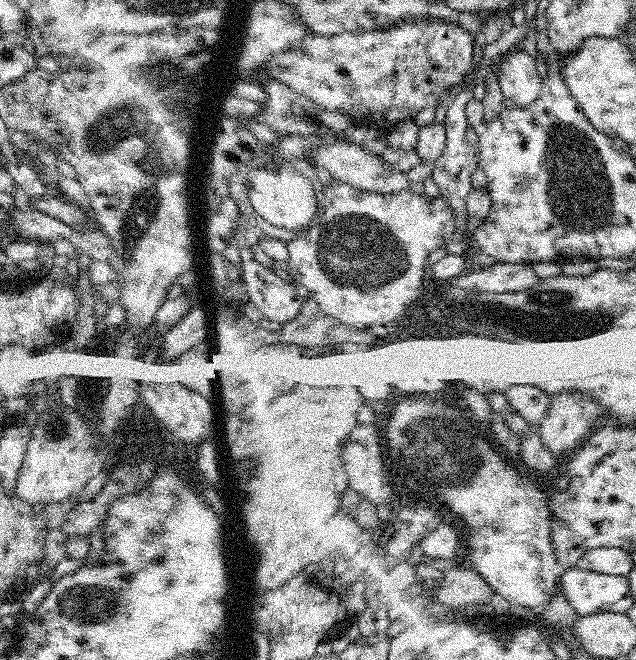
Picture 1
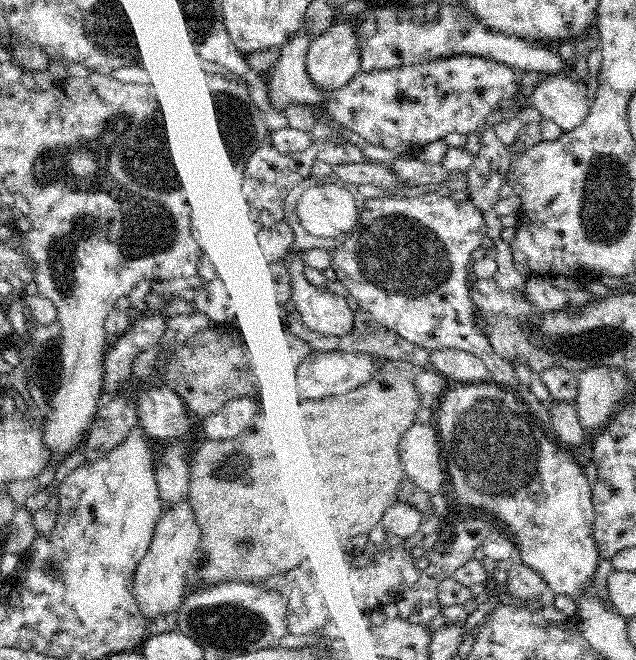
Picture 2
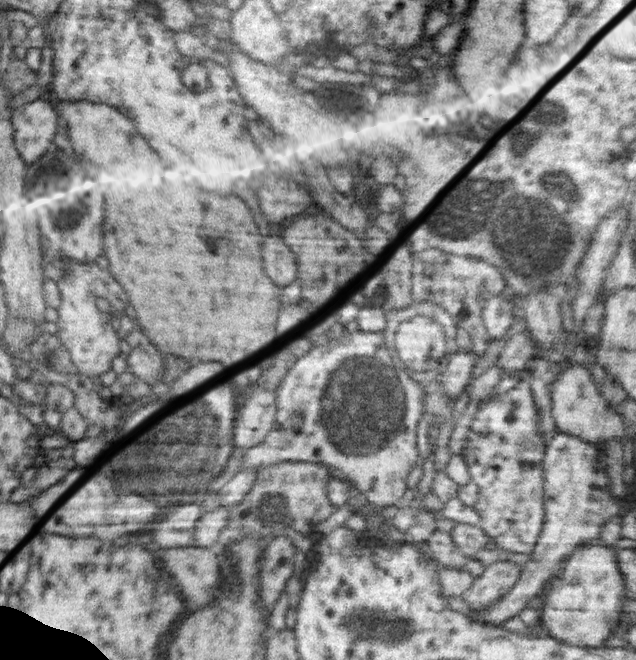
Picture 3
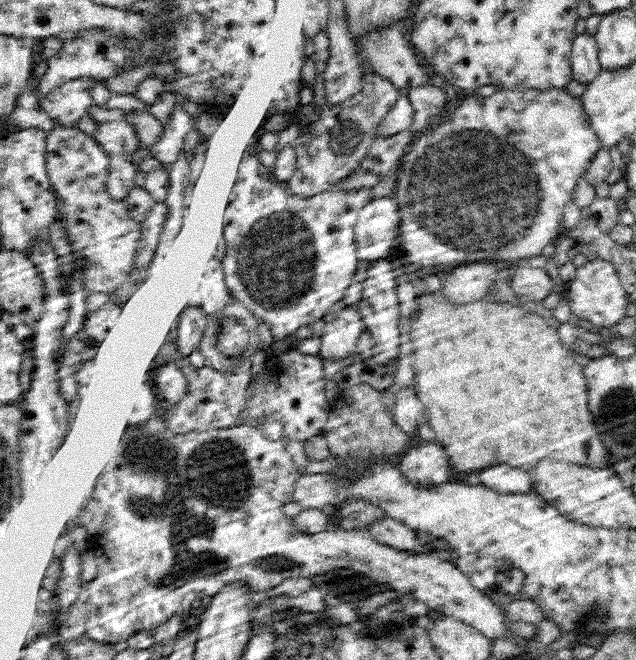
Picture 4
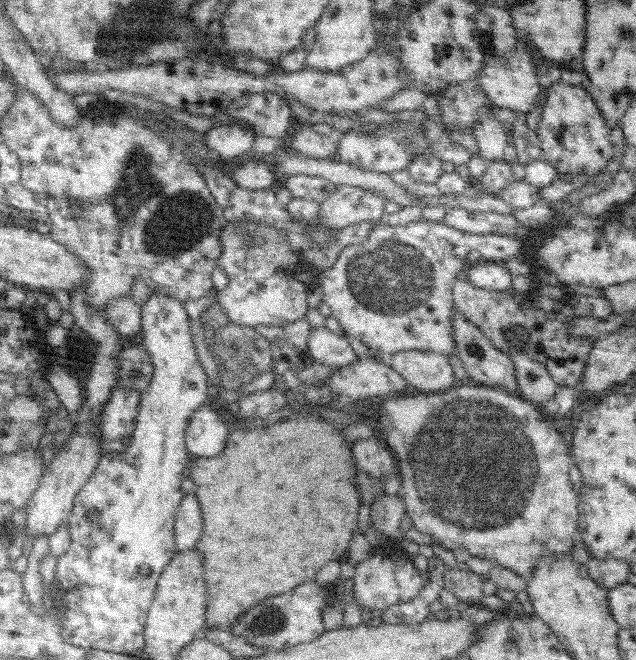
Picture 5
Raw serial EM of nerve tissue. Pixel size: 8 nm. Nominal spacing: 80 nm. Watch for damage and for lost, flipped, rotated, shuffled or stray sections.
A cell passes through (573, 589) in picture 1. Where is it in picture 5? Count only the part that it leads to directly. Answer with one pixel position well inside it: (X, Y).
(632, 606)

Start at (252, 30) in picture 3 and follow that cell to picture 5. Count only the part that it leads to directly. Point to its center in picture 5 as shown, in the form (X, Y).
(12, 479)

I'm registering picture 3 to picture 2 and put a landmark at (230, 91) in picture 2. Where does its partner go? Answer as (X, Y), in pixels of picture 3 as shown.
(575, 270)

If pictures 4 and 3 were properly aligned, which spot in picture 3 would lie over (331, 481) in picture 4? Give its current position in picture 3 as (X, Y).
(361, 207)

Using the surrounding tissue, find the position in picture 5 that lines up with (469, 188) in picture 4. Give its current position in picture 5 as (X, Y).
(475, 456)

